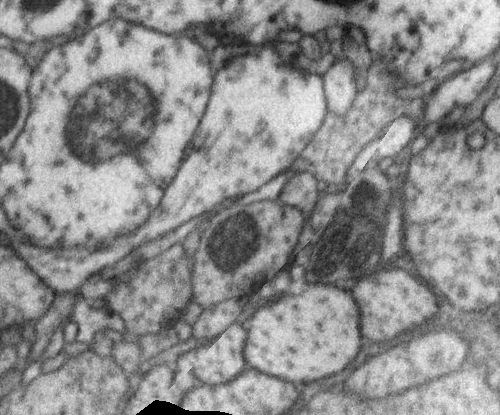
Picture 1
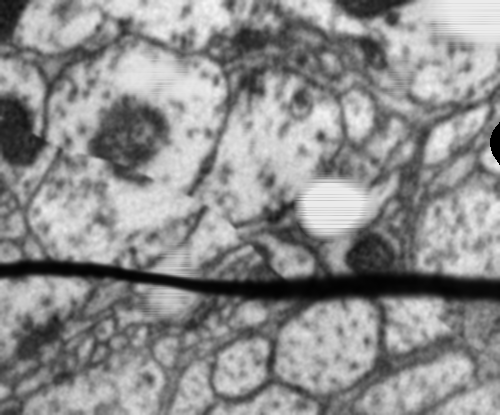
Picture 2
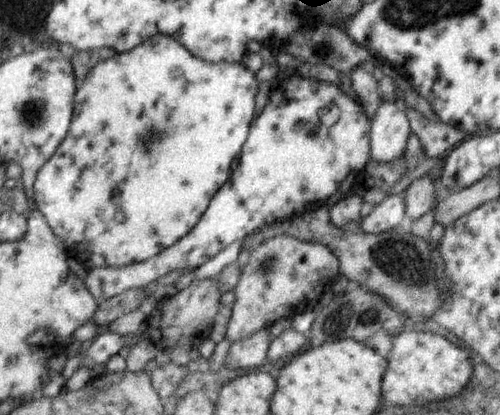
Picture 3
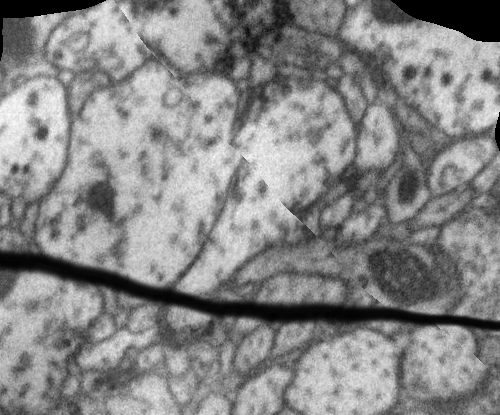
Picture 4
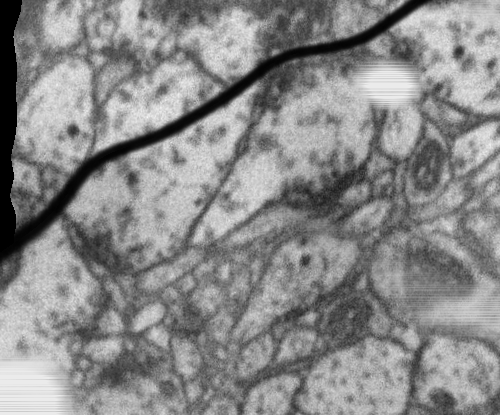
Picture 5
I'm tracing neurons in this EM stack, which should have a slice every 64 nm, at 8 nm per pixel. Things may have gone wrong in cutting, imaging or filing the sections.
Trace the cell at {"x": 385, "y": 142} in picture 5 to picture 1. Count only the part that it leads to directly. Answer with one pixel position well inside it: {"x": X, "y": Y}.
{"x": 340, "y": 89}

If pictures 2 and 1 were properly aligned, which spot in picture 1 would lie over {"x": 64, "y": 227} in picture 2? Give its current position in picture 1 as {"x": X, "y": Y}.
{"x": 27, "y": 197}

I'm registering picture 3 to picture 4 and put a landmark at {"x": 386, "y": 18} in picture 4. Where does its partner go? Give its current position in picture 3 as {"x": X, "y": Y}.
{"x": 403, "y": 22}

